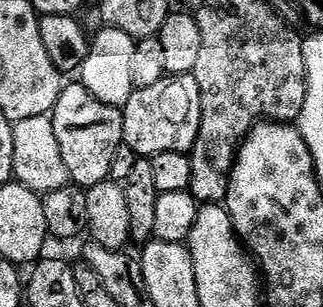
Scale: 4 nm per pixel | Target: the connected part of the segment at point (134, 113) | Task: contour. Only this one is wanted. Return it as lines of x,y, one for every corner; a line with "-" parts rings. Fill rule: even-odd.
175,74
151,84
151,88
134,90
131,100
121,110
124,145
142,158
152,159
163,152
188,154
199,136
201,97
199,84
192,74

